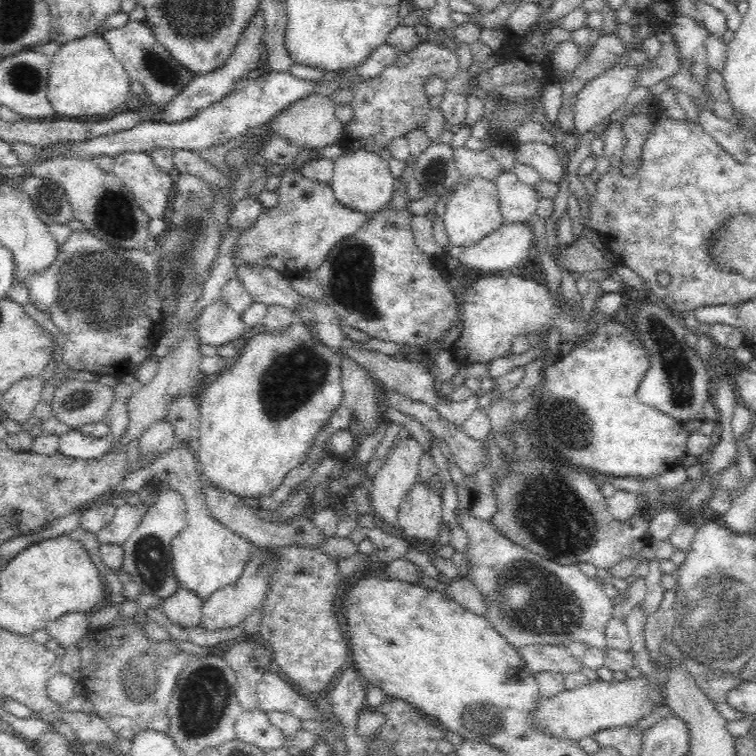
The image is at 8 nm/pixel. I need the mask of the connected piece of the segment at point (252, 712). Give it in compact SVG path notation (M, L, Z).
M260 707L245 710L236 721L236 735L241 742L262 751L279 750L288 745L286 737L270 723L268 713Z

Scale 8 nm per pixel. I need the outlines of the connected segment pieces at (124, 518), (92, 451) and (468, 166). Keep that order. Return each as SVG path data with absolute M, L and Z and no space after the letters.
M143 501L138 506L131 506L127 503L118 507L112 522L95 535L96 541L100 546L120 546L123 548L130 536L136 532L141 523L140 520L143 519L147 510L148 504Z
M74 429L61 436L59 453L71 459L98 460L113 446L112 435L108 433L104 438L84 436Z
M464 147L453 149L455 166L463 180L482 177L486 181L495 183L497 178L505 171L502 165L488 155L486 151L471 151Z

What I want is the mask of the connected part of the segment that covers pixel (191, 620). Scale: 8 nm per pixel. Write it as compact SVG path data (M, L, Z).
M180 587L172 596L163 599L162 613L171 623L182 628L201 626L204 602L194 593Z

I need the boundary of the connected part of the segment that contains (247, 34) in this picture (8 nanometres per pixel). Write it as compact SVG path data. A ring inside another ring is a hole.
M260 10L252 17L227 63L214 72L194 77L192 82L184 87L184 90L176 98L173 98L172 102L163 111L156 112L155 120L158 122L179 123L194 118L202 110L206 110L209 106L220 102L224 97L233 93L238 82L252 78L263 66L266 56L265 46L263 46L264 23L264 12Z

